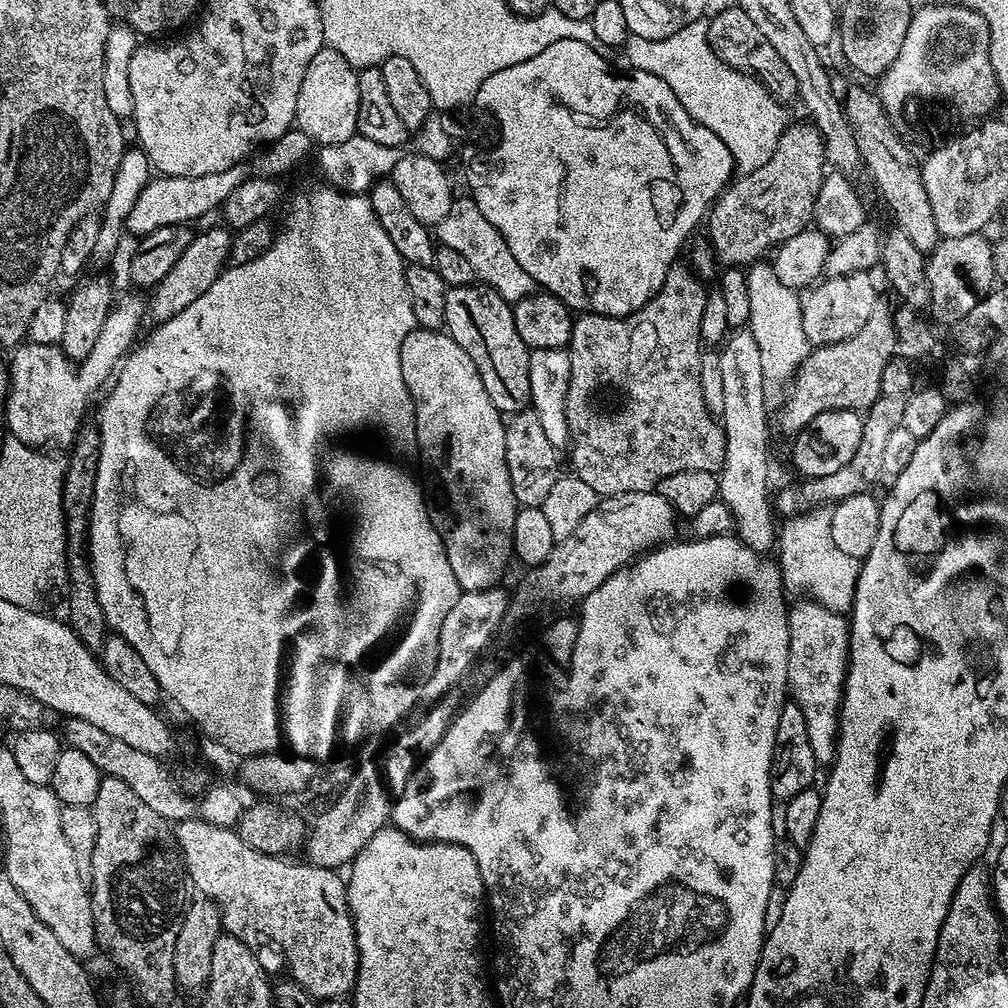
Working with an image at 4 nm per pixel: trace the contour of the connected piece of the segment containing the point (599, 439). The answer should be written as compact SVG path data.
M677 262L668 271L666 282L662 282L662 286L650 298L650 302L646 302L646 306L634 310L628 316L598 316L594 312L585 312L573 319L572 337L568 340L566 349L572 374L568 379L566 400L568 430L571 433L571 471L578 478L582 478L582 482L586 482L586 486L590 486L590 490L594 490L597 497L605 498L636 491L650 492L664 478L669 478L670 475L677 474L678 471L704 470L716 474L724 467L724 459L726 458L724 425L706 406L706 398L702 396L702 382L700 381L700 353L702 351L700 331L702 330L702 310L706 310L708 294L709 289L706 287L705 281L691 271L687 263Z

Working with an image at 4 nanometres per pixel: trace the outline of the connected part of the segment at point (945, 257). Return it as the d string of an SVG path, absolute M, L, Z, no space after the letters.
M979 232L965 234L962 237L943 237L936 249L927 253L924 261L926 282L930 290L928 308L945 326L957 324L997 283L992 257L991 239Z

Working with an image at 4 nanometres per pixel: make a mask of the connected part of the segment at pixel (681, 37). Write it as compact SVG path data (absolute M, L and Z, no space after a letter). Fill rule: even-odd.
M701 18L690 22L690 26L682 26L678 34L670 34L670 38L638 38L629 35L622 49L623 55L628 55L629 65L642 70L646 74L654 74L654 78L662 78L670 90L674 90L678 102L706 130L714 130L722 142L726 142L726 150L730 150L732 163L737 173L743 174L758 170L766 162L770 162L770 154L778 146L778 138L784 133L790 117L784 113L785 105L764 89L759 80L737 70L722 66L716 56L716 51L708 46L708 20Z

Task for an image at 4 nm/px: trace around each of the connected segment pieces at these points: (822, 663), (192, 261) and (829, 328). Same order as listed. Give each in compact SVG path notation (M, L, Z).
M804 598L789 607L788 629L790 630L790 646L788 647L788 696L791 703L796 704L798 710L802 710L802 715L806 718L806 734L810 734L810 747L814 750L814 758L817 765L828 766L831 765L832 760L836 756L836 734L840 730L840 699L844 697L844 679L848 673L848 649L852 646L850 624L841 613L826 610L826 606L816 603L814 600Z
M219 227L208 228L205 232L197 231L192 237L190 246L182 250L178 262L174 262L174 267L167 272L166 278L162 278L162 282L158 282L156 287L151 289L146 300L146 316L149 321L152 319L152 322L159 322L174 318L174 314L186 310L190 302L202 298L202 294L206 294L206 290L214 286L214 282L228 264L233 238L233 233L227 227Z
M855 272L849 276L824 278L807 293L808 297L803 297L802 330L806 330L809 345L842 342L866 326L866 318L870 318L878 303L876 288L870 277L868 272Z

